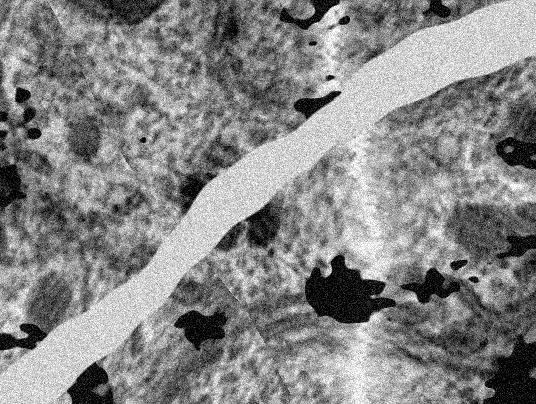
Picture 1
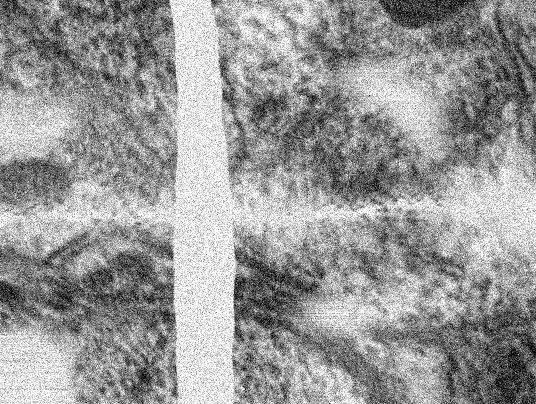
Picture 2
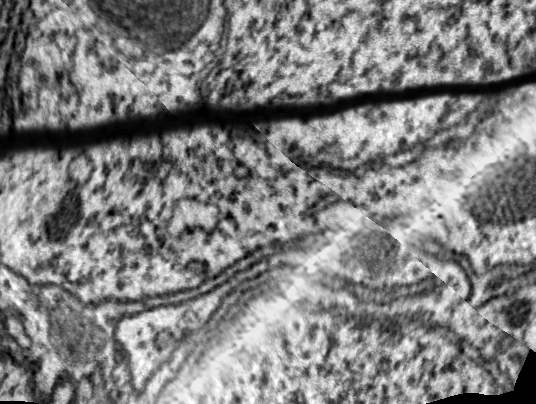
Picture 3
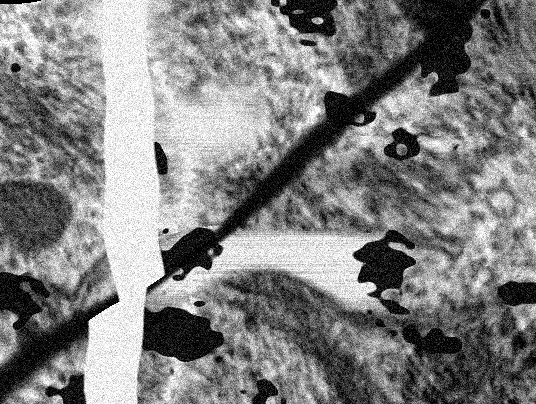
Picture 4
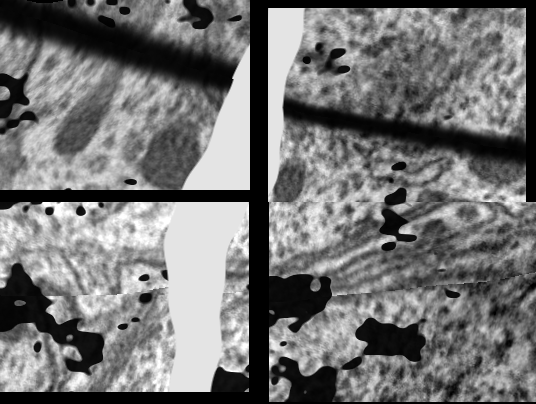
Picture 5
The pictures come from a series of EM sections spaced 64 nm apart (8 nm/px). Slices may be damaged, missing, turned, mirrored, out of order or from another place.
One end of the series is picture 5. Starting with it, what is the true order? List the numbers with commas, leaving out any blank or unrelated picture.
5, 1, 2, 4, 3

